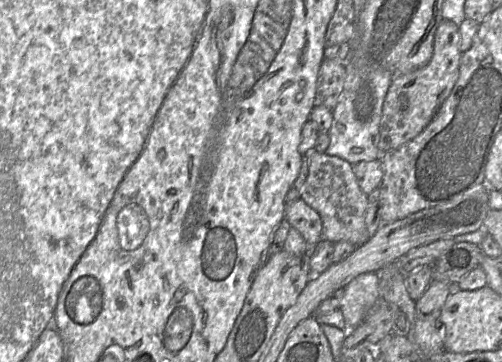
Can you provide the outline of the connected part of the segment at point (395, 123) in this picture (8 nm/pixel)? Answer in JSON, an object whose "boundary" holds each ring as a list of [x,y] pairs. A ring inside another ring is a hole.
{"boundary":[[[442,19],[435,32],[431,60],[422,68],[395,75],[382,108],[378,143],[382,154],[395,150],[415,138],[434,118],[458,80],[462,55],[459,45],[459,26],[452,21]]]}

